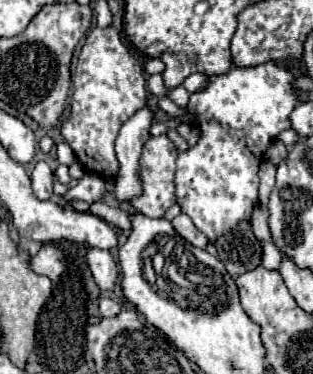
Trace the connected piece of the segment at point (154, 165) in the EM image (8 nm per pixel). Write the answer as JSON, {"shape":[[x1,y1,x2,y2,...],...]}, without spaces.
{"shape":[[167,134,153,136,143,146,141,158,139,158,139,178,141,178,141,194,137,198,129,200,129,206,137,210,139,214,145,214,149,218,161,218,167,208,175,204,173,194,173,174,175,174,175,160,177,160,177,148,169,140]]}

